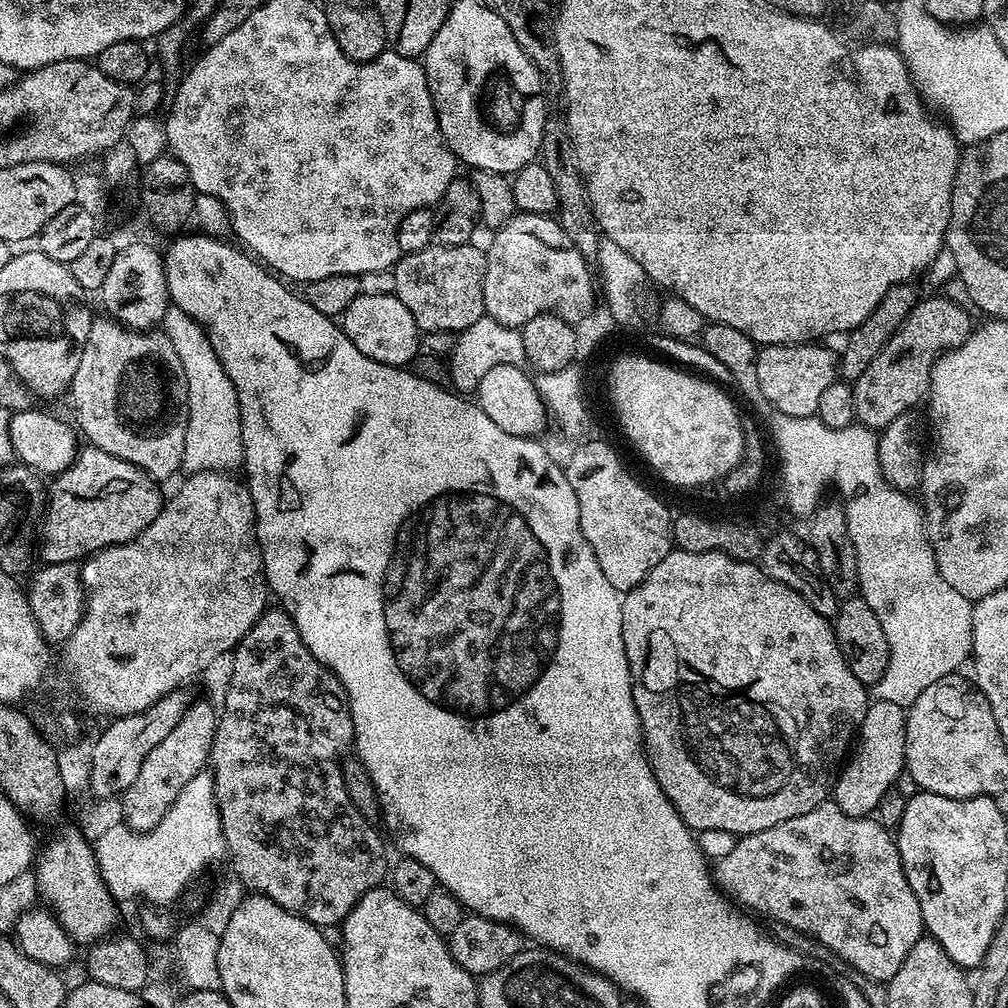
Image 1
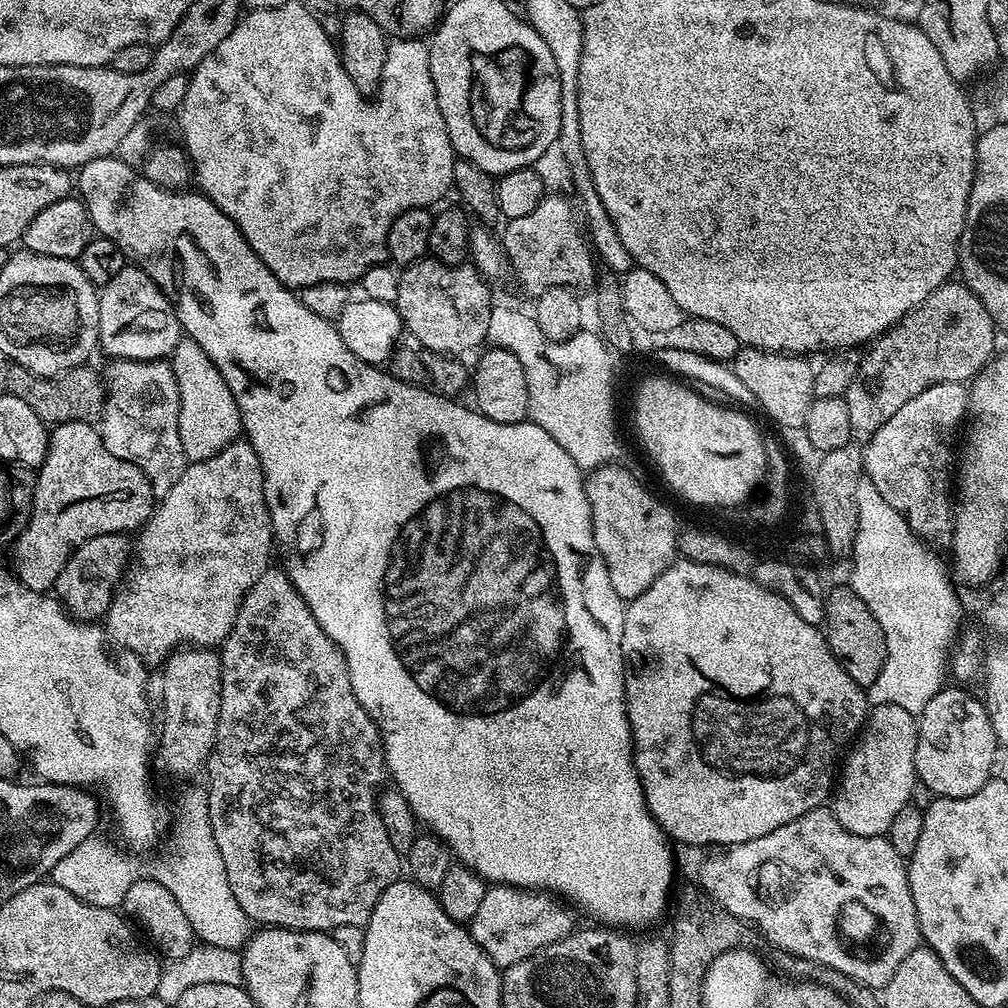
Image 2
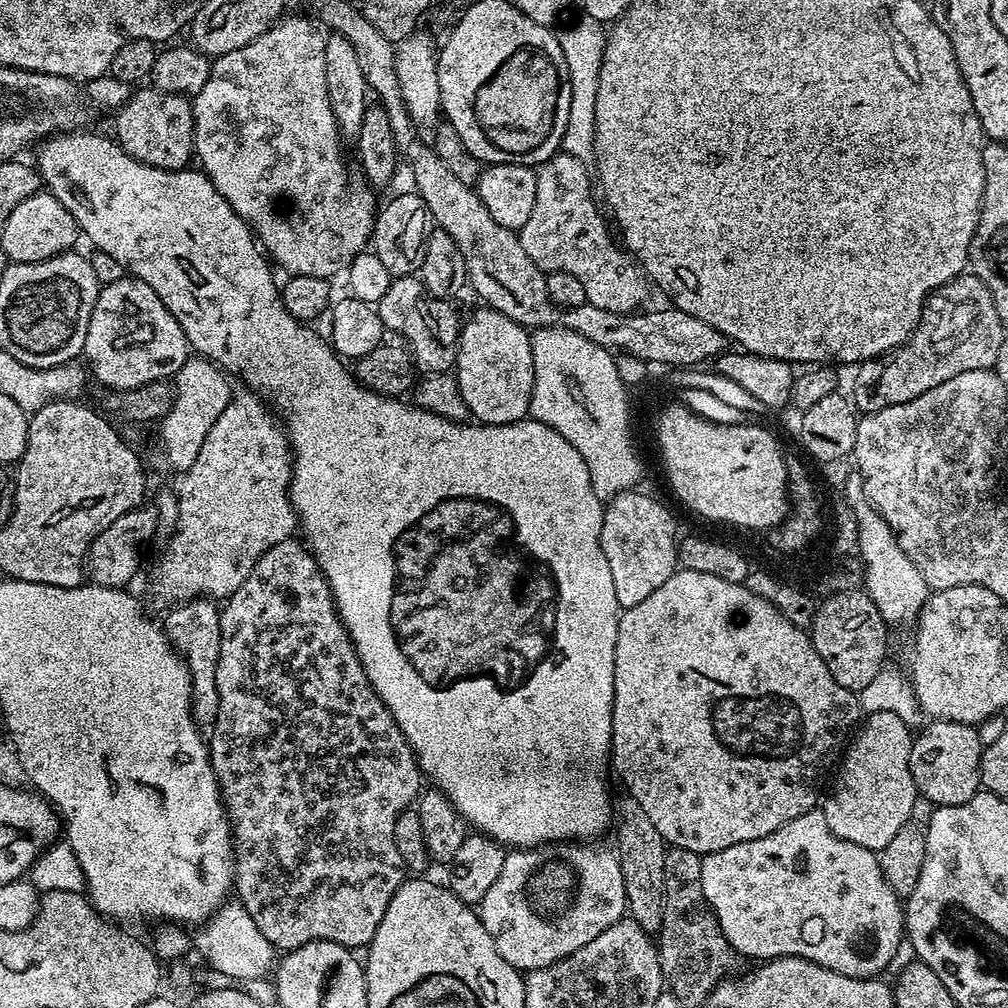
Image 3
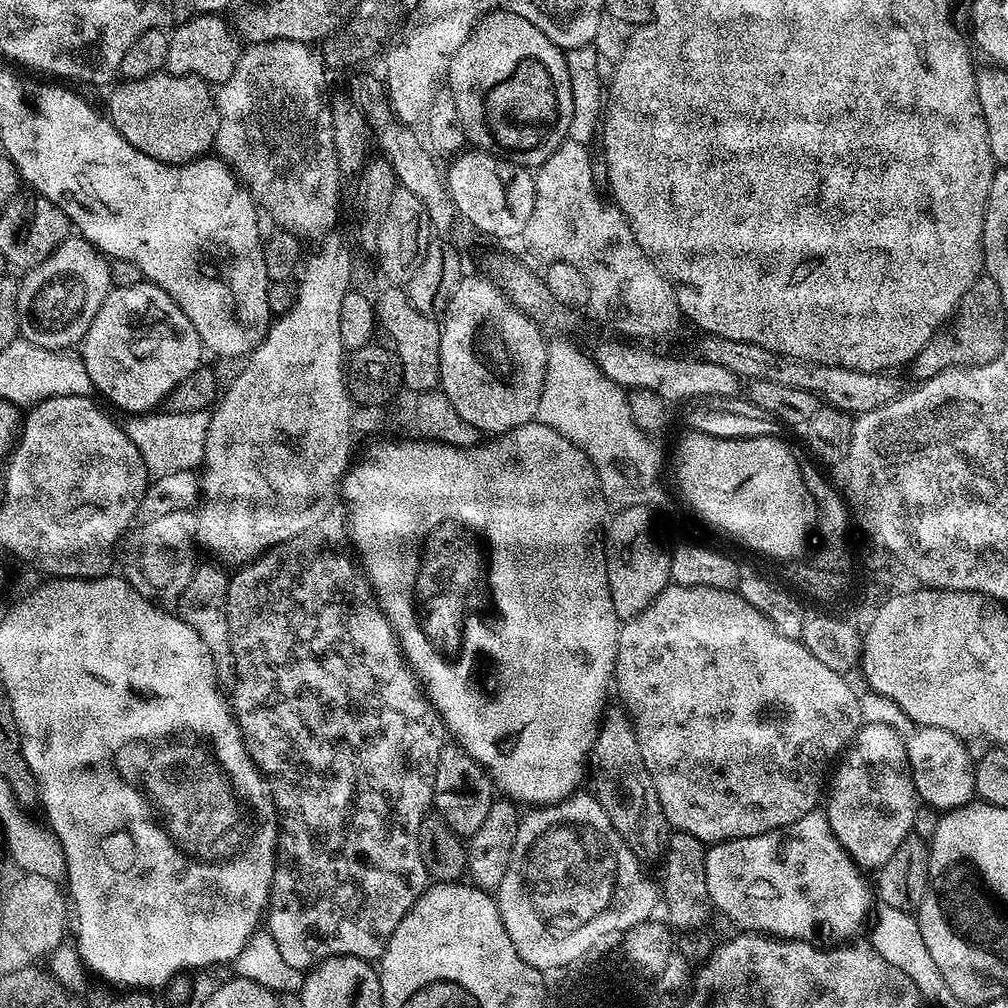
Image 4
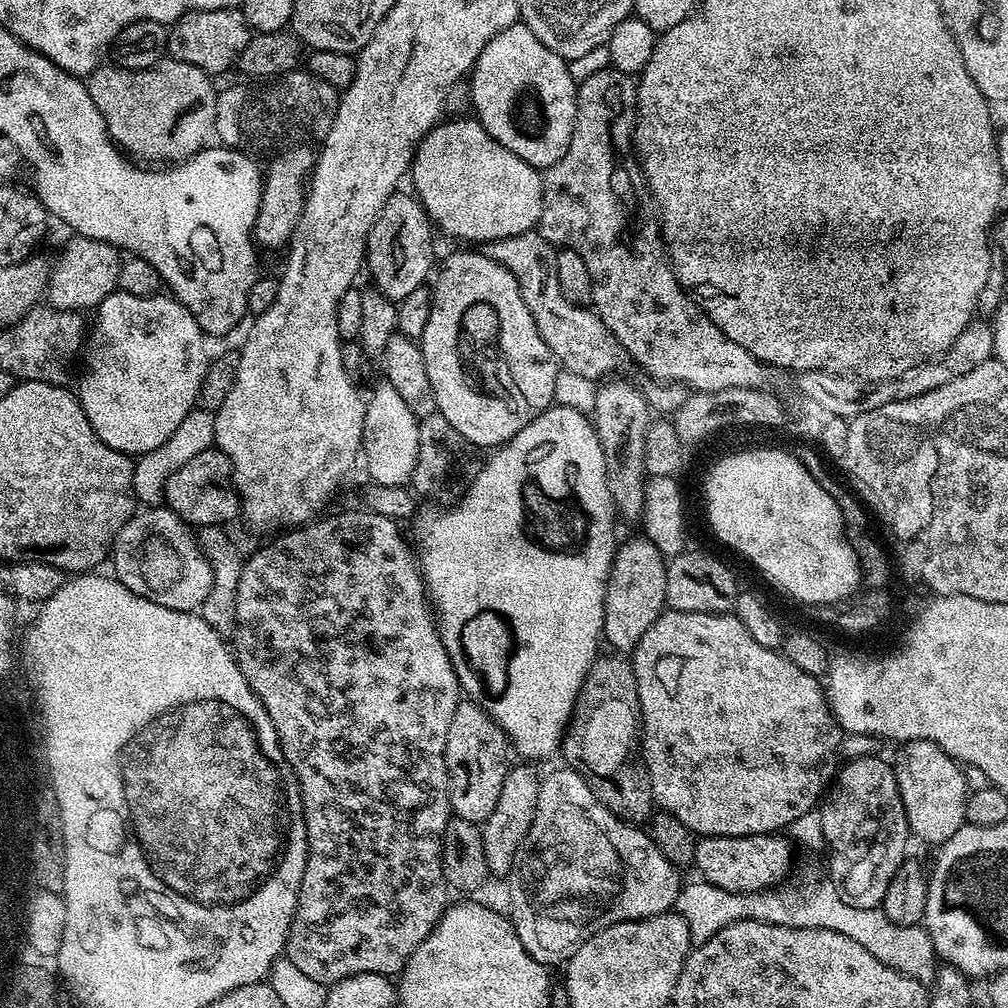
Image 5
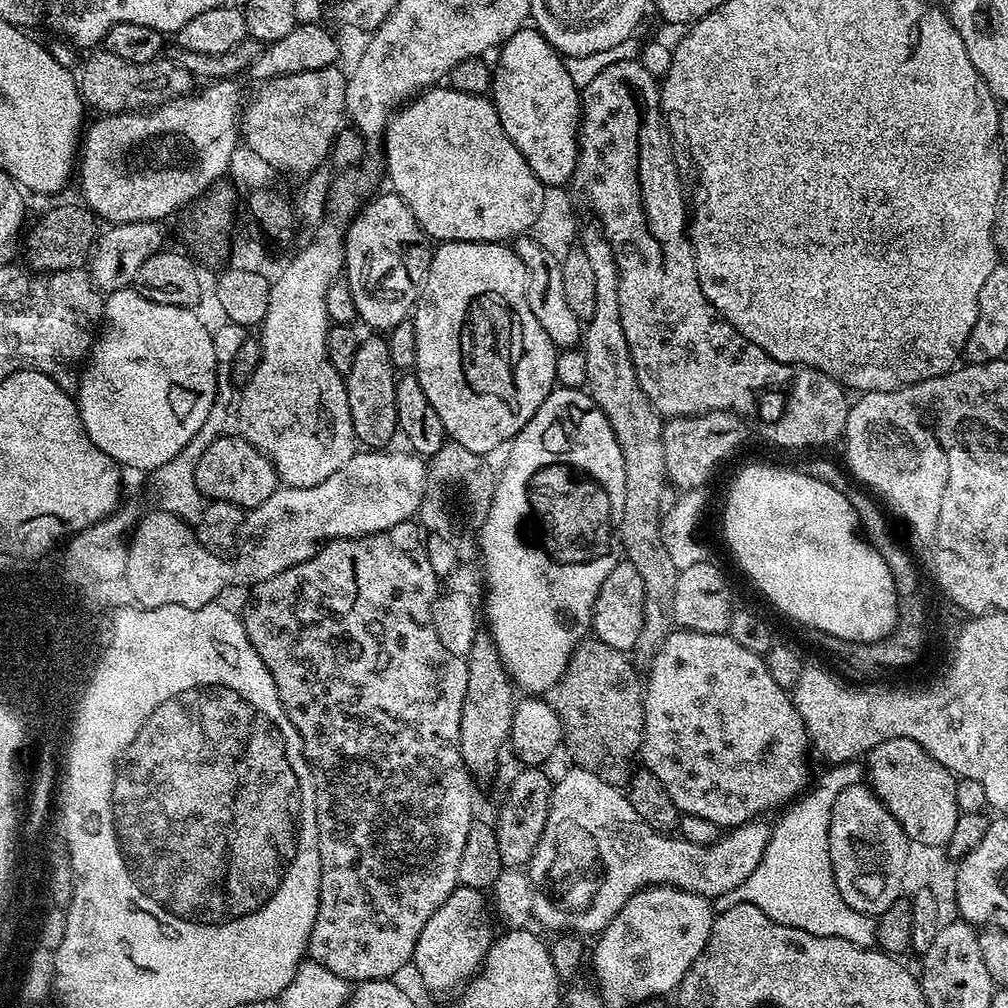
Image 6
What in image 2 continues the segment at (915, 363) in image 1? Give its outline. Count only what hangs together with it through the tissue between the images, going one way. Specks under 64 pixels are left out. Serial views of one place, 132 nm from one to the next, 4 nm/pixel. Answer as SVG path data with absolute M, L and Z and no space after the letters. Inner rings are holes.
M950 280L938 290L934 290L918 307L912 308L887 332L883 333L861 359L859 372L845 392L847 409L849 410L852 440L866 442L871 439L885 422L889 421L923 390L938 384L965 383L979 375L993 357L998 332L990 318L986 306L968 286L962 282Z

